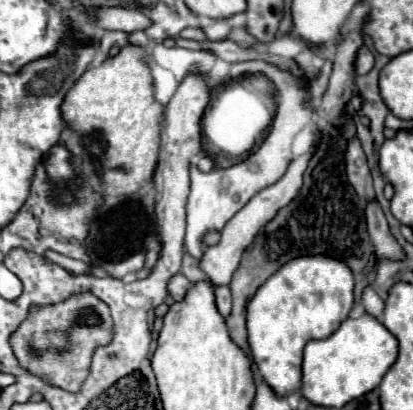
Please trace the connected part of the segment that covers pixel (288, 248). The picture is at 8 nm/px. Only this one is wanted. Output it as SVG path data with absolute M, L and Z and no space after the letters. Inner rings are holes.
M353 32L337 44L327 92L315 110L319 116L315 124L315 132L319 134L319 144L307 164L307 170L303 172L303 186L297 198L293 198L287 206L283 206L277 212L277 216L261 228L253 244L247 246L241 264L235 270L233 280L229 284L233 292L233 310L225 318L225 322L231 340L247 354L249 354L249 346L247 346L247 330L245 330L245 304L257 292L257 288L265 284L265 280L273 276L283 264L287 264L291 258L297 256L323 254L345 262L353 274L361 274L371 258L371 238L367 234L367 224L365 224L365 202L361 202L353 186L347 182L347 174L345 174L347 144L351 138L357 136L355 120L345 112L345 106L351 100L351 92L355 86L353 64L361 44L363 44L361 32Z

